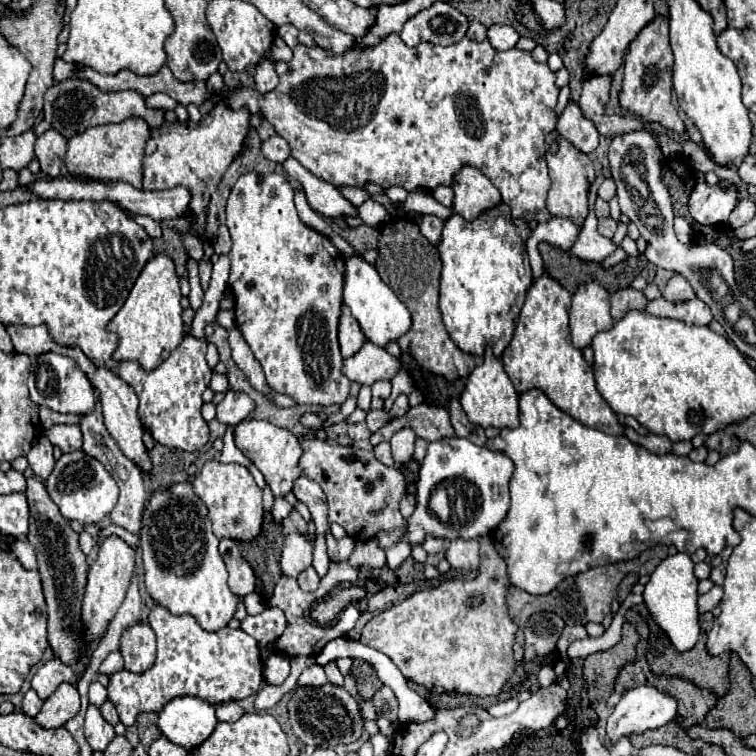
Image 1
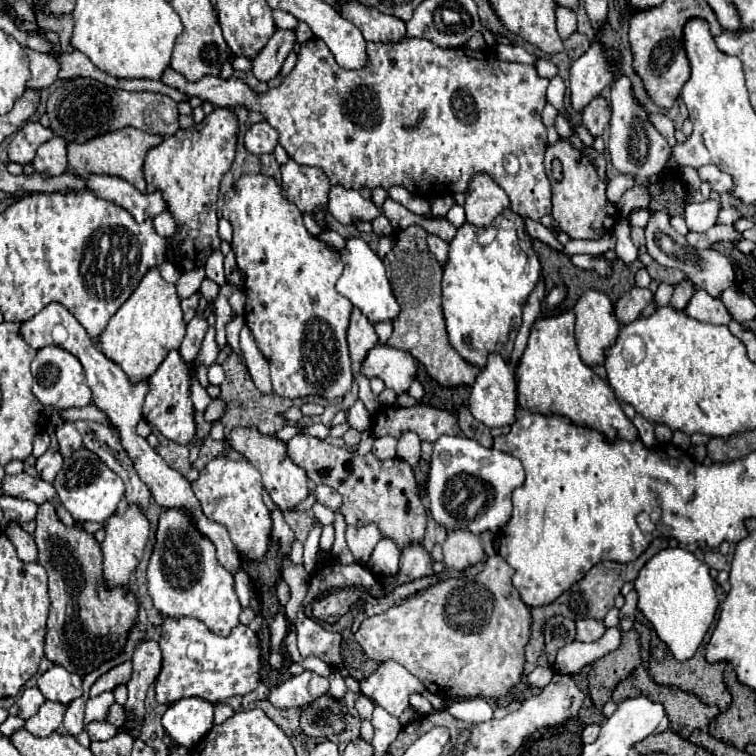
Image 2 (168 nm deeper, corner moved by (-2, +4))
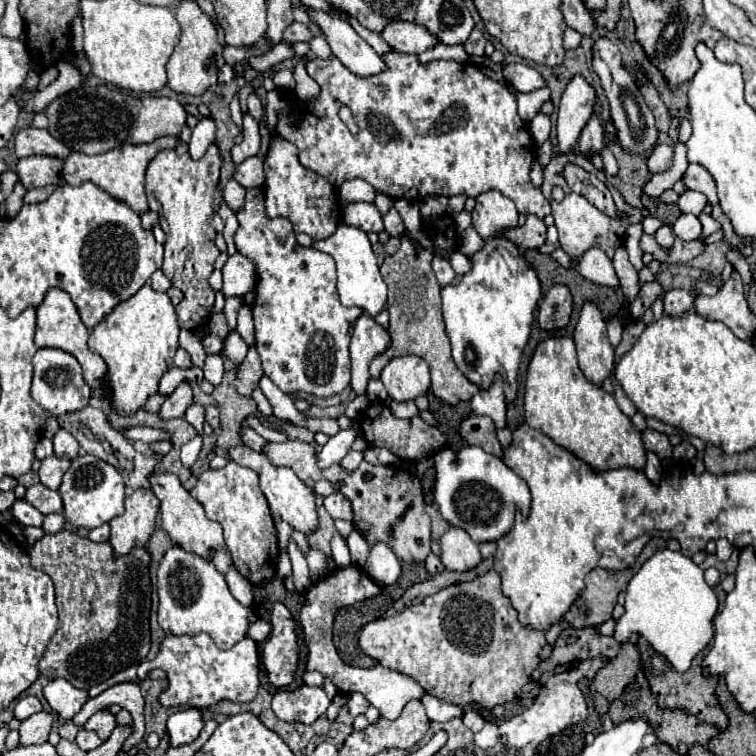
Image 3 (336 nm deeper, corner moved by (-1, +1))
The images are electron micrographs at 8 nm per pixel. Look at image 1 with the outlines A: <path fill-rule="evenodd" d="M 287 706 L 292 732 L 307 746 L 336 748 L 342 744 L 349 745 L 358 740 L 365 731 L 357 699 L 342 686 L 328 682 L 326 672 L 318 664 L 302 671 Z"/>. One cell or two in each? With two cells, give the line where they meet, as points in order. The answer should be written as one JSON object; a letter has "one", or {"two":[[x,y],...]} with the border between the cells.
{"A":{"two":[[329,682],[315,687],[297,687]]}}

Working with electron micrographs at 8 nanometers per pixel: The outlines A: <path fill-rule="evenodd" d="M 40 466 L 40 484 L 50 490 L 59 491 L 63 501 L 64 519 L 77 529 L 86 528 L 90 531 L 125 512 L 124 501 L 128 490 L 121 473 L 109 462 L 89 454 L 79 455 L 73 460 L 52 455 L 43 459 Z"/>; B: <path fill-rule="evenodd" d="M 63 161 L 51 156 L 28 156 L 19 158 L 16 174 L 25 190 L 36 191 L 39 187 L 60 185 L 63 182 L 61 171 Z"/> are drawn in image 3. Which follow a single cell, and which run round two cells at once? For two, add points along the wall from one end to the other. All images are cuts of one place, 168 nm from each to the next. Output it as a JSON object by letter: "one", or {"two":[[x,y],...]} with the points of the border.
{"A":{"two":[[71,460],[70,466],[62,476],[58,487],[59,490]]},"B":"one"}

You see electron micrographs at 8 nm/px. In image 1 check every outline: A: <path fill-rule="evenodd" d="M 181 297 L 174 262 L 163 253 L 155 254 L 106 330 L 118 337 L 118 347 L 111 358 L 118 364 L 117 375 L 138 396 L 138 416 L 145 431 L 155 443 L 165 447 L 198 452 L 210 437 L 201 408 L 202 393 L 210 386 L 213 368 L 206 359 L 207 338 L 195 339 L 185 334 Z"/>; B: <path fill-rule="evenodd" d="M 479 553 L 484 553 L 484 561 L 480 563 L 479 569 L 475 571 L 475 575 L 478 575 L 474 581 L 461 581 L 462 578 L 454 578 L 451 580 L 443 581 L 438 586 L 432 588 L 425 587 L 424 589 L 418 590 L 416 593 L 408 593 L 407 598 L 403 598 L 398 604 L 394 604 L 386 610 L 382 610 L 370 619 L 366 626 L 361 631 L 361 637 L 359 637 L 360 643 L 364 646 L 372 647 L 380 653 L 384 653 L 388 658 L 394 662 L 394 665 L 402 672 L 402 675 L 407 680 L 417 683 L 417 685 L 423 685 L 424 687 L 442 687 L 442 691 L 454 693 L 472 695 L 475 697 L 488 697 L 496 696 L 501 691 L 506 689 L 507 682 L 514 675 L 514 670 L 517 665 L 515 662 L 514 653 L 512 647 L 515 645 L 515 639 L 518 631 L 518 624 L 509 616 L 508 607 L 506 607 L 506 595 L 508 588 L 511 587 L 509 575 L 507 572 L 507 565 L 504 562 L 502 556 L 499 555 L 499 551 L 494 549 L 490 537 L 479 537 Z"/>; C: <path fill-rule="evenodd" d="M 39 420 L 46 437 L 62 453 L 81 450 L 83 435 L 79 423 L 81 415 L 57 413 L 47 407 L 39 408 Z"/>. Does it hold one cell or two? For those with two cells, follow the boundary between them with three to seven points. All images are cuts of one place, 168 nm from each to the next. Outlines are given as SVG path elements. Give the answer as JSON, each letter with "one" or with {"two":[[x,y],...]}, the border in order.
{"A":{"two":[[185,334],[167,357],[152,370],[144,370],[133,360],[123,360],[118,364]]},"B":"one","C":{"two":[[78,425],[69,423],[53,424],[44,431]]}}

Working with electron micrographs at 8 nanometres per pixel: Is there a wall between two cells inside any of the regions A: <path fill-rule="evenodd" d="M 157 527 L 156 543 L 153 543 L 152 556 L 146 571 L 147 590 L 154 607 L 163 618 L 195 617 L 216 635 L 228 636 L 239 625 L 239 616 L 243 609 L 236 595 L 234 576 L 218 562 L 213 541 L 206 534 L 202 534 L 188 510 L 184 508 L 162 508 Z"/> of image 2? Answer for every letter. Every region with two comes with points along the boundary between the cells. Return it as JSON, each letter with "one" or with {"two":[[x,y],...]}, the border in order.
{"A":"one"}

